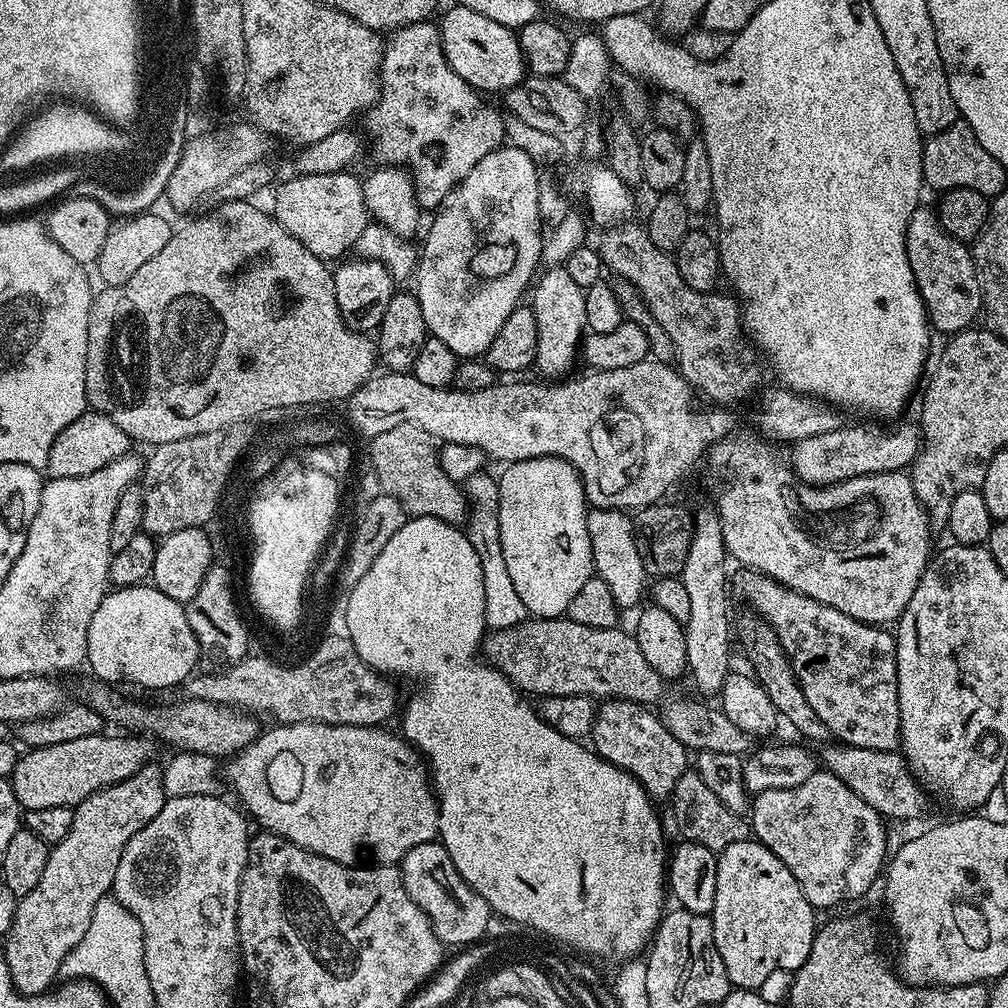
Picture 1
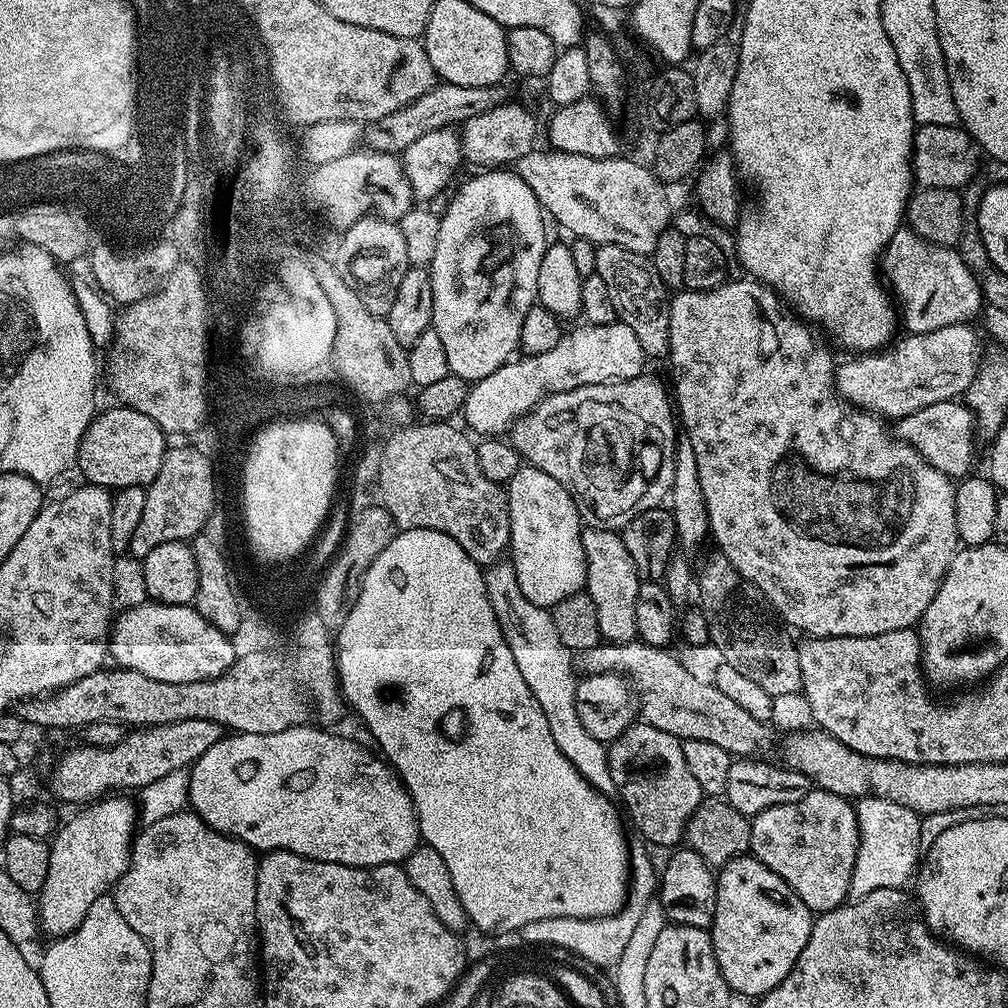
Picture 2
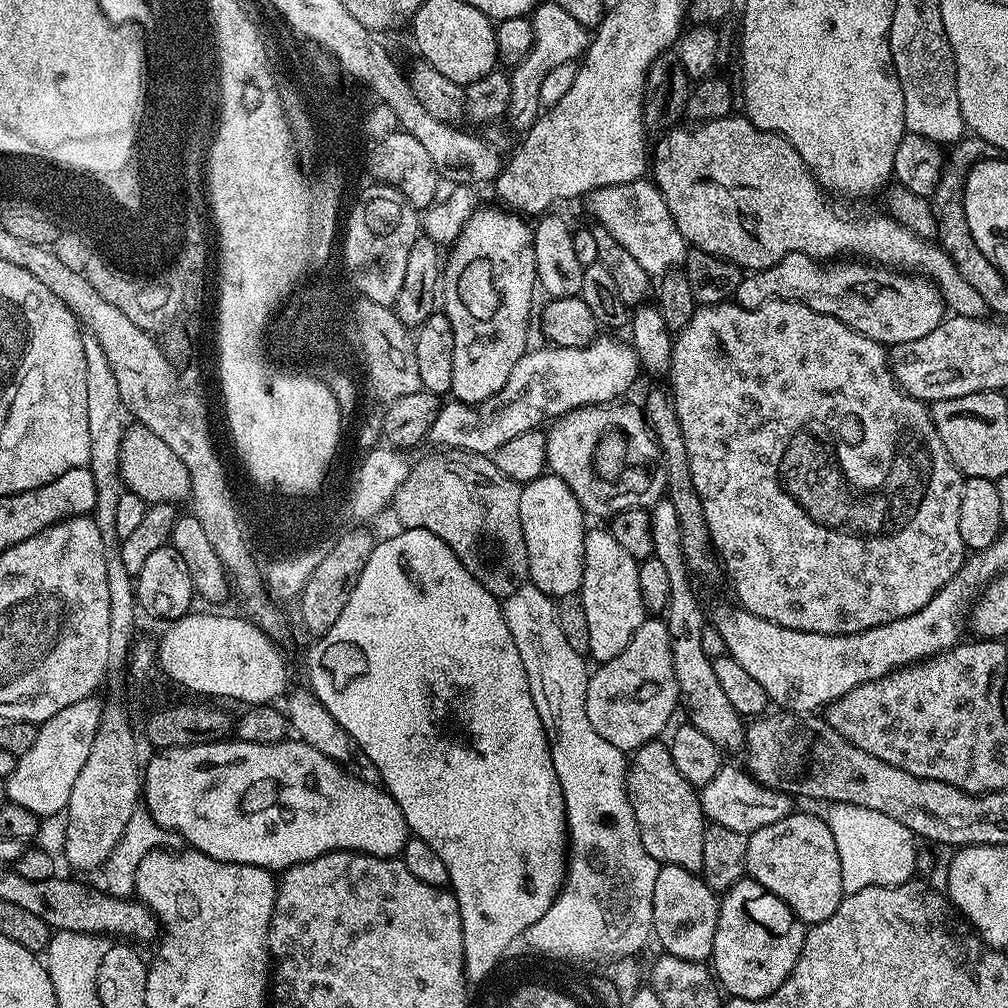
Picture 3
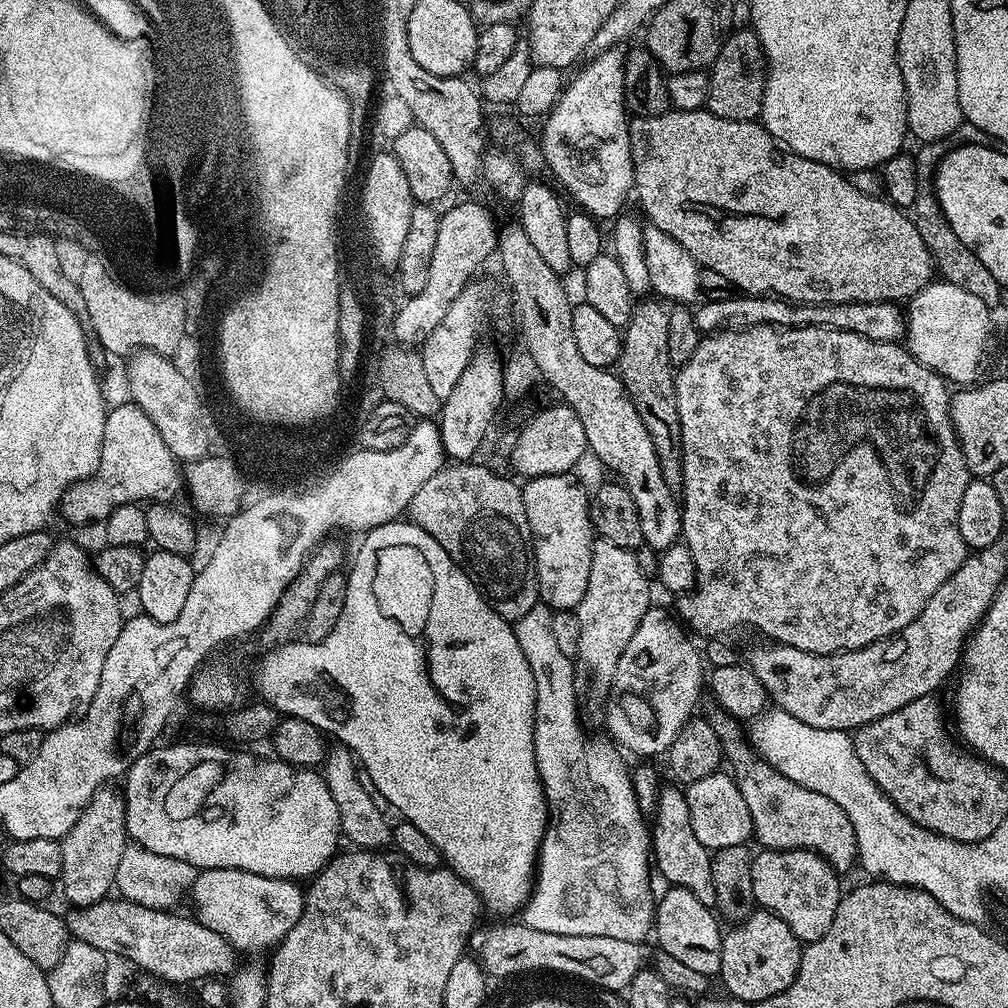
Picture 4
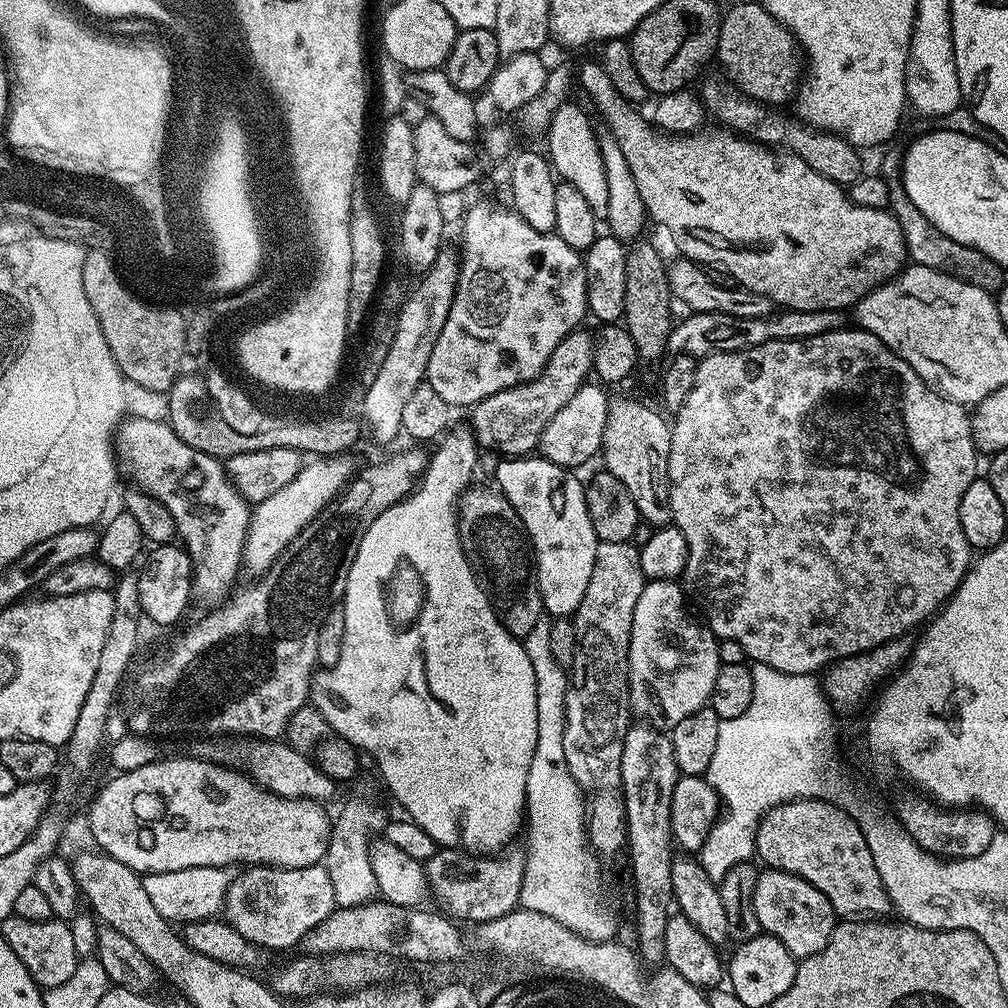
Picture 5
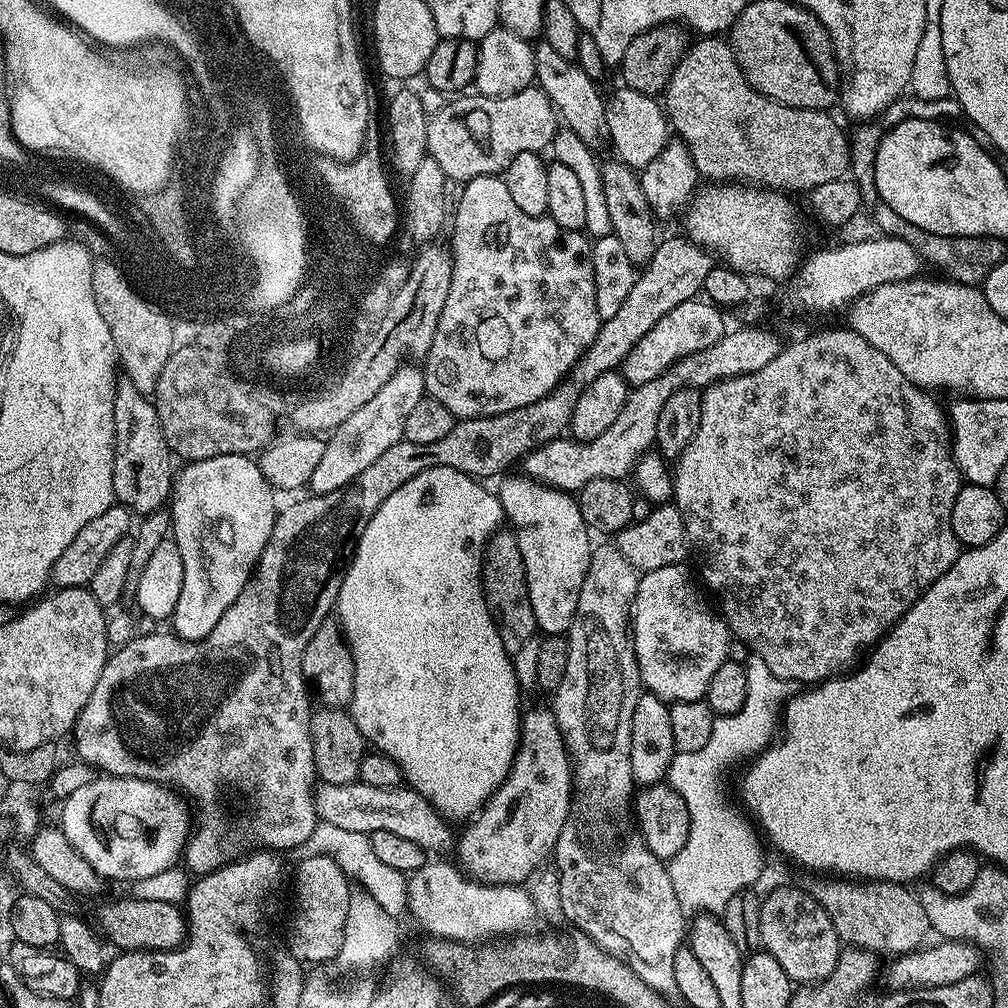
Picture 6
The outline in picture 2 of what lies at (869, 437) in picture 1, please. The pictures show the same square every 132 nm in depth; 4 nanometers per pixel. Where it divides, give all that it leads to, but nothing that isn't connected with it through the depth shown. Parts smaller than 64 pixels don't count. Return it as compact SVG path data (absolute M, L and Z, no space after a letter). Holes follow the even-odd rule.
M956 400L934 402L934 406L922 406L922 410L914 410L914 414L899 417L895 424L895 435L914 446L914 450L934 466L934 470L950 478L963 478L973 471L978 425L967 403Z

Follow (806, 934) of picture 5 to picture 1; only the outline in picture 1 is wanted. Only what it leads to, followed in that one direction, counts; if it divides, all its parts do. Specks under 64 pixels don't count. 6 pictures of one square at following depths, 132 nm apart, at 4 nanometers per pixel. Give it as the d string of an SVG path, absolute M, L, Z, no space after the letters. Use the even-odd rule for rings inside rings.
M817 770L806 778L806 782L802 782L802 786L794 786L790 790L757 792L750 804L751 835L765 844L783 862L786 870L794 874L798 886L802 886L802 894L806 894L816 910L856 900L871 890L876 879L881 879L889 851L884 824L874 806L866 806L866 802L862 802L854 790L827 770Z

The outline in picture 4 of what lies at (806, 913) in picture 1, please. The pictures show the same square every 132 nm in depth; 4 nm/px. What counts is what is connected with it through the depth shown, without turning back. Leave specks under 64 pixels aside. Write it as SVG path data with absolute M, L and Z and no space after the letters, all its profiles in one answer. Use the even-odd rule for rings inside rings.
M763 910L752 911L745 920L739 921L735 926L723 933L720 942L720 953L722 962L720 963L719 979L724 979L724 984L728 987L727 995L737 1000L746 1002L758 1002L786 990L790 982L794 982L796 971L800 965L800 953L802 951L801 941L796 935L772 912Z

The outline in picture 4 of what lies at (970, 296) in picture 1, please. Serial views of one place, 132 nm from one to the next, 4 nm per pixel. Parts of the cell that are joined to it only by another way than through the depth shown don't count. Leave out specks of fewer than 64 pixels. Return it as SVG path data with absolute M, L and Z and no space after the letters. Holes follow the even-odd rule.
M732 294L725 300L707 300L697 303L692 312L693 322L697 329L704 334L715 334L721 330L739 330L754 324L780 324L781 321L788 326L801 324L819 324L826 328L841 328L847 332L857 332L863 336L869 336L872 340L892 342L897 339L896 335L902 332L902 312L895 303L877 302L875 304L822 304L819 306L793 306L791 303L777 303L770 296L749 296L747 294Z

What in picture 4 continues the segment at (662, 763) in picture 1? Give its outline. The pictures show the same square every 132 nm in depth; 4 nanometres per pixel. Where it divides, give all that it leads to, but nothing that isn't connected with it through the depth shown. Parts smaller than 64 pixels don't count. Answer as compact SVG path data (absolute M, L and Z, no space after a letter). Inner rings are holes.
M661 787L656 799L656 825L652 824L650 828L650 856L655 871L657 868L669 880L667 883L671 887L690 890L690 894L694 894L698 902L712 906L716 903L712 877L713 853L704 848L698 838L694 838L694 826L690 826L688 797L679 787L676 788Z

